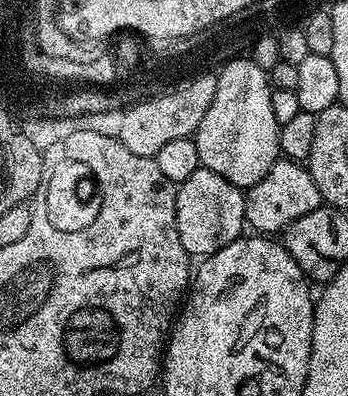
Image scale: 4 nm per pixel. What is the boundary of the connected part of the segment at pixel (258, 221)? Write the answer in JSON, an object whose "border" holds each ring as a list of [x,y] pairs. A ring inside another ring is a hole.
{"border":[[[280,158],[256,182],[245,189],[246,216],[245,223],[258,234],[281,233],[296,218],[304,218],[304,214],[312,214],[312,210],[323,207],[324,201],[316,182],[312,178],[309,167],[297,160]]]}

